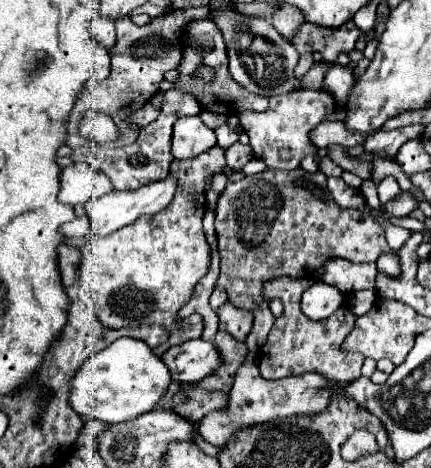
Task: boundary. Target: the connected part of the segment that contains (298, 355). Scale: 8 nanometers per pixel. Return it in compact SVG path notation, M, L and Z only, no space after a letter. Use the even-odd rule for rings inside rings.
M280 276L280 278L268 280L262 284L264 298L266 300L280 298L284 310L270 331L266 348L262 348L260 374L267 380L277 380L290 376L290 374L302 374L302 372L320 372L332 380L358 378L365 357L360 352L344 352L342 350L346 336L354 328L356 316L345 304L326 320L310 320L308 316L302 316L300 296L308 288L308 284L310 282L304 278L290 278L290 276ZM328 324L330 324L330 328L328 328Z

